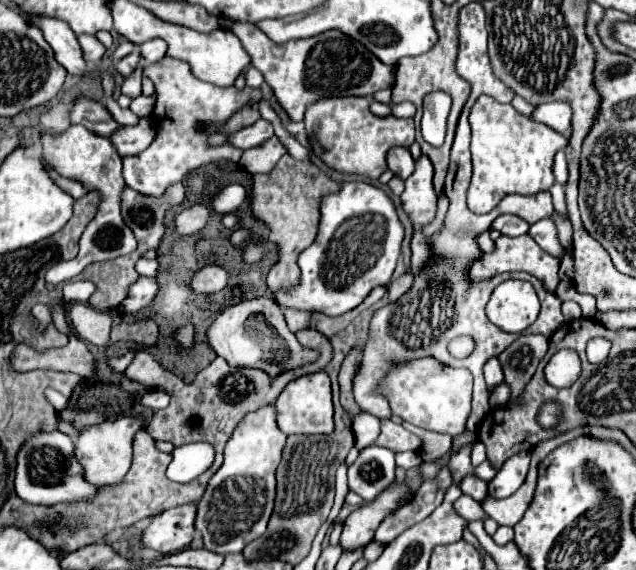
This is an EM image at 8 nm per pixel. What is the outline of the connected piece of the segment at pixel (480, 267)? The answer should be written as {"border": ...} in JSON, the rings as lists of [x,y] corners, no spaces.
{"border":[[[529,234],[515,236],[515,238],[509,238],[509,236],[497,238],[497,242],[495,242],[495,252],[483,254],[481,262],[475,262],[475,264],[471,266],[469,278],[471,278],[471,280],[491,278],[491,276],[501,274],[501,272],[505,272],[505,270],[525,270],[525,272],[533,274],[535,278],[539,278],[539,280],[545,284],[545,288],[551,288],[551,290],[555,290],[557,284],[559,284],[559,276],[557,276],[557,272],[559,272],[559,260],[553,258],[553,256],[549,256],[547,252],[543,252],[543,250],[539,248],[539,244],[537,244],[535,240],[531,240]]]}

